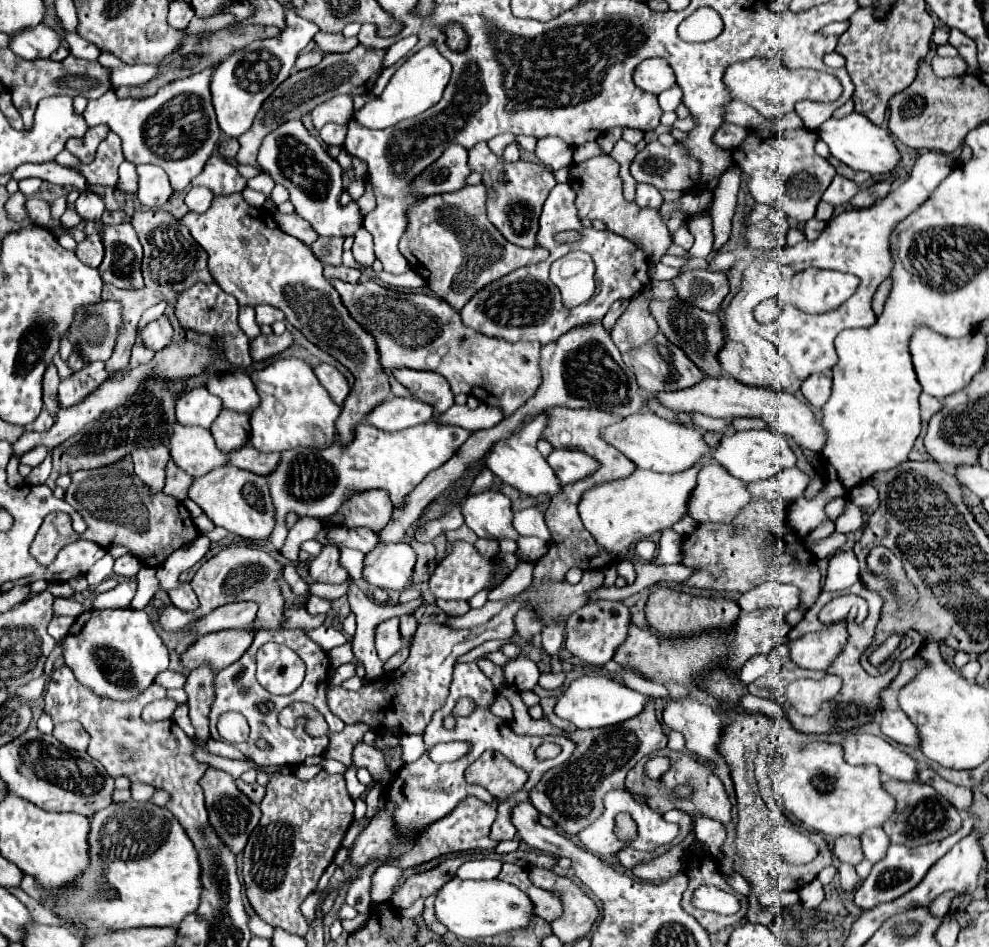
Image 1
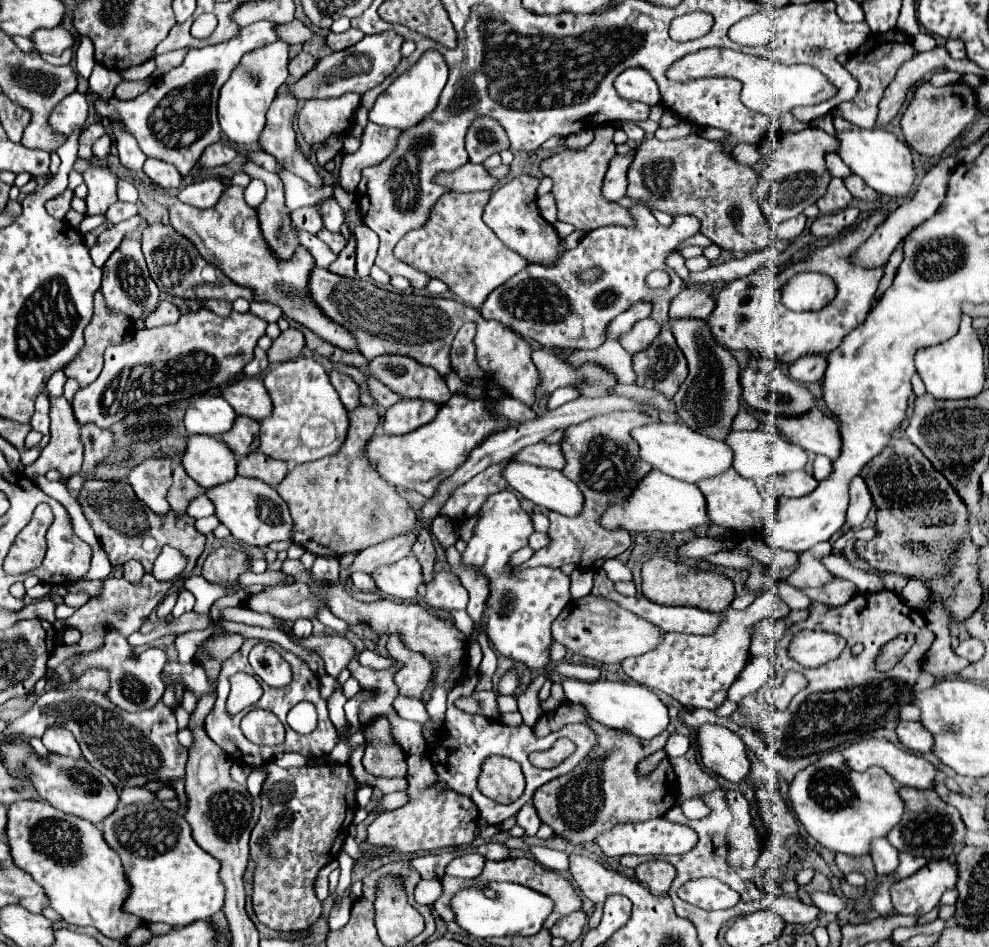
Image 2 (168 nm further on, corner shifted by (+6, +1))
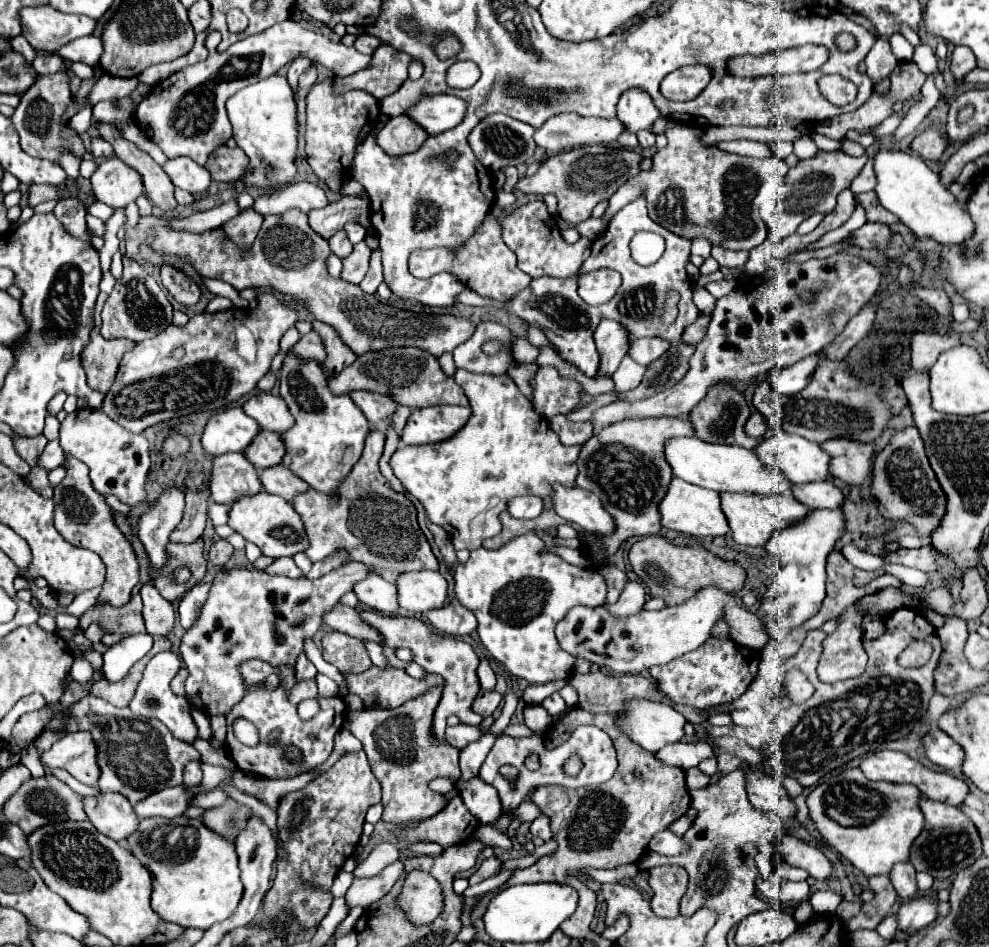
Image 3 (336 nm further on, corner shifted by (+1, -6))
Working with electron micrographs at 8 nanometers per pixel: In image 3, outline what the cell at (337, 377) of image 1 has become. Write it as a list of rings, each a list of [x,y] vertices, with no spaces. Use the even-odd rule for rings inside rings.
[[[355,391],[351,393],[351,399],[357,403],[357,407],[361,407],[361,411],[365,413],[371,425],[381,419],[391,419],[397,409],[397,403],[389,395],[381,395],[373,391]]]

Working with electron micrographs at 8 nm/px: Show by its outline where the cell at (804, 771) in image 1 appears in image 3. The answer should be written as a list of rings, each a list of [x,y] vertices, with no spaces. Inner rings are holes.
[[[845,769],[833,781],[817,785],[807,797],[807,807],[823,841],[833,845],[867,877],[873,877],[889,875],[893,865],[909,861],[909,849],[925,827],[919,809],[921,797],[921,791],[913,785],[873,783],[859,769]]]

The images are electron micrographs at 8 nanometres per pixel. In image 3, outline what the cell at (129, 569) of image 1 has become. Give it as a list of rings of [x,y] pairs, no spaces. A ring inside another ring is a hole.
[[[147,583],[141,589],[141,597],[143,597],[143,621],[147,627],[149,635],[169,635],[175,623],[175,609],[173,603],[169,603],[167,599],[161,597],[161,593]]]

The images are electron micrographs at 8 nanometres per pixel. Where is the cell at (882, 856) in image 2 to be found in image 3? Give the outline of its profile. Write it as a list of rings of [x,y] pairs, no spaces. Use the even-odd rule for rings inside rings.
[[[899,863],[897,867],[893,867],[893,875],[889,877],[901,899],[913,899],[917,895],[919,889],[915,883],[915,869],[911,863]]]

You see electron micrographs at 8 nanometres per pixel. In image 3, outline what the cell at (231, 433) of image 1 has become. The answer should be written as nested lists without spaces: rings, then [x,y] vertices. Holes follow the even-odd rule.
[[[263,431],[253,439],[253,443],[245,449],[245,457],[255,465],[257,471],[281,465],[281,459],[285,455],[285,445],[277,433]]]

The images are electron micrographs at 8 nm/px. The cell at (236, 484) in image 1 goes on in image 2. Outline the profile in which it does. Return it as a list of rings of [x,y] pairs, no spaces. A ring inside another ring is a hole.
[[[236,476],[236,480],[224,482],[220,486],[206,490],[210,502],[216,508],[216,518],[228,526],[232,536],[244,544],[252,546],[268,546],[270,542],[288,540],[292,530],[292,518],[288,512],[286,502],[276,494],[272,486],[258,478],[244,478]]]

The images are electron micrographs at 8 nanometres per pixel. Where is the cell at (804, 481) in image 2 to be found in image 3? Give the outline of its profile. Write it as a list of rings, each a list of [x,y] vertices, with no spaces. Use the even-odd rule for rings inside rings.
[[[831,481],[793,485],[793,495],[809,509],[839,509],[845,503],[843,491]]]

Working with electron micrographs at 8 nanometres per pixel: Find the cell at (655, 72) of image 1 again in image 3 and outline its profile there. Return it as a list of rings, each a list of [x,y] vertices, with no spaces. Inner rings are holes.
[[[625,91],[617,103],[617,119],[625,125],[629,133],[649,129],[657,117],[659,111],[645,91]]]

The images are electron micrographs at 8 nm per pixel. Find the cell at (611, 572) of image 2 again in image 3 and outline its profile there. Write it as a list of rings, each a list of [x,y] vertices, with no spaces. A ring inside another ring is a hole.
[[[628,580],[618,601],[613,605],[606,604],[606,608],[611,614],[619,617],[637,614],[646,601],[645,594],[645,589],[639,582]]]

